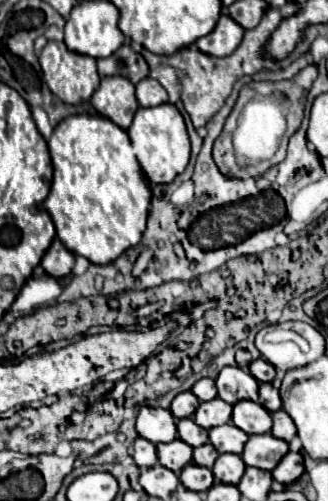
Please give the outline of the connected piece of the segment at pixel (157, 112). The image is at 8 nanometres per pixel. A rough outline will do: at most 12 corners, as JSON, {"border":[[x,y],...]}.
{"border":[[175,105],[141,107],[127,133],[149,183],[189,163]]}

